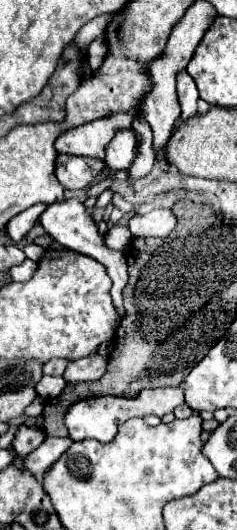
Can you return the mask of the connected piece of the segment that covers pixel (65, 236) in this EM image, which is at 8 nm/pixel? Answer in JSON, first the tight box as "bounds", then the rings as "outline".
{"bounds":[38,199,128,317],"outline":[[[64,199],[60,203],[50,203],[44,213],[40,215],[38,223],[46,229],[48,235],[52,235],[62,247],[68,247],[68,249],[74,249],[78,253],[84,253],[84,255],[90,255],[94,257],[96,261],[100,261],[106,269],[108,269],[108,275],[112,277],[112,301],[114,301],[114,307],[116,307],[116,313],[120,317],[124,317],[124,307],[122,307],[122,289],[128,281],[128,273],[126,273],[126,257],[124,253],[120,251],[110,251],[104,243],[104,237],[98,233],[98,227],[92,219],[92,215],[86,211],[86,207],[78,201],[78,199]]]}

